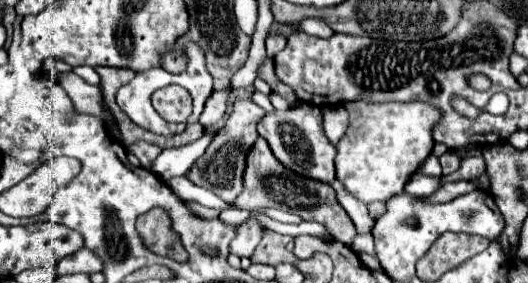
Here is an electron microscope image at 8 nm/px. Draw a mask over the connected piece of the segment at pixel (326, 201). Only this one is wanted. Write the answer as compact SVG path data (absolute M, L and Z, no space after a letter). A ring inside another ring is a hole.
M258 138L254 142L254 146L250 148L250 154L246 156L244 190L232 202L232 206L240 208L240 210L278 208L278 210L292 212L292 214L300 216L302 220L316 220L316 222L324 224L332 232L332 236L336 240L340 240L342 244L352 244L352 240L356 236L354 222L350 220L346 210L338 204L334 188L326 182L314 182L312 178L302 178L300 174L294 174L292 170L286 170L286 166L282 166L274 158L274 154L272 154L272 150L270 150L270 146L264 138Z

